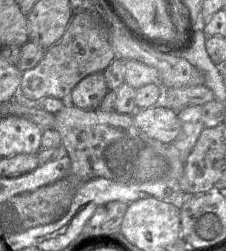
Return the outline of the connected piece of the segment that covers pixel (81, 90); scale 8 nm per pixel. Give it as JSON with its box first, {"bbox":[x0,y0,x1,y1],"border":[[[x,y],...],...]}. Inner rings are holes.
{"bbox":[68,72,108,110],"border":[[[103,72],[93,73],[74,87],[68,102],[84,110],[98,109],[108,91]]]}

